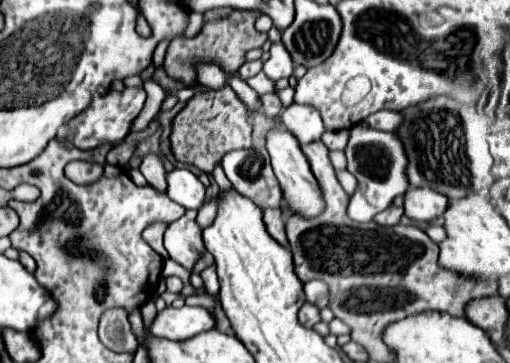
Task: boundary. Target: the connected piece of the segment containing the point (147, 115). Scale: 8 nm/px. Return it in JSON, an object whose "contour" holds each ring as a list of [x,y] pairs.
{"contour":[[[146,80],[146,82],[144,82],[144,90],[146,90],[146,104],[144,104],[140,116],[134,120],[130,132],[142,132],[142,130],[146,130],[148,124],[150,124],[150,122],[156,118],[156,114],[160,112],[162,100],[166,98],[166,96],[164,96],[164,90],[162,90],[156,82],[152,82],[152,80]]]}

